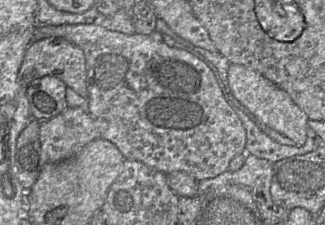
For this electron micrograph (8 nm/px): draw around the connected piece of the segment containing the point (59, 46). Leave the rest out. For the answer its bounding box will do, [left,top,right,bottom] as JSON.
[18,37,87,98]

